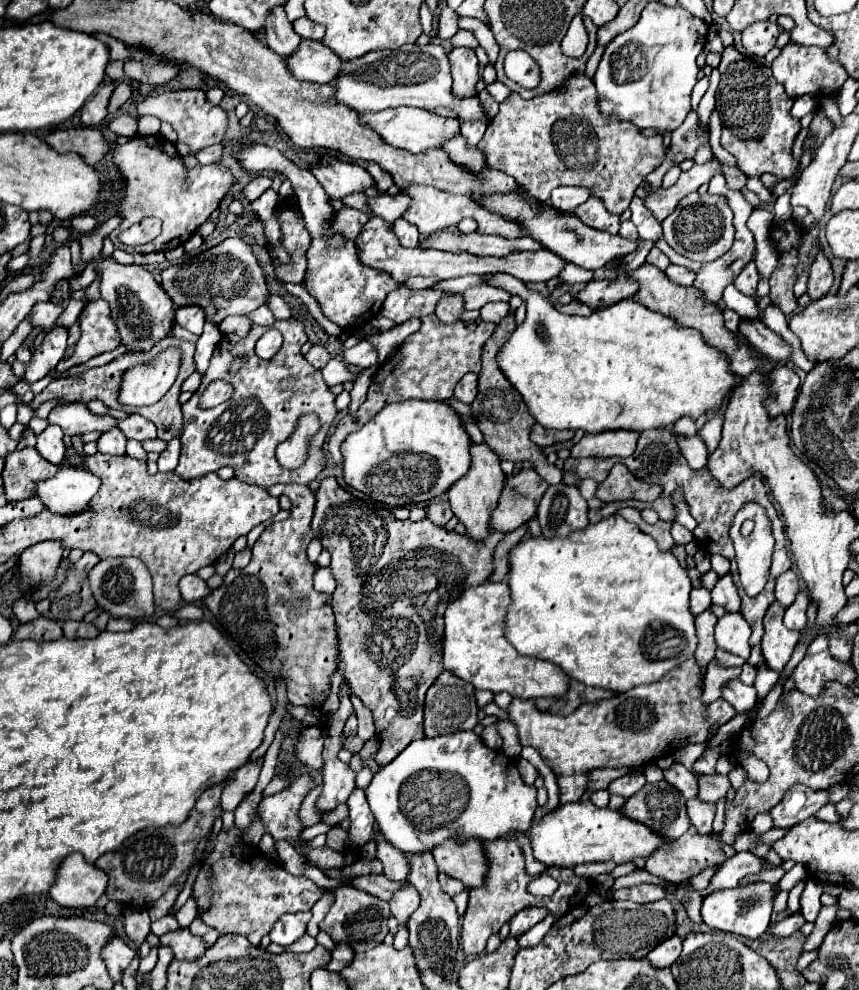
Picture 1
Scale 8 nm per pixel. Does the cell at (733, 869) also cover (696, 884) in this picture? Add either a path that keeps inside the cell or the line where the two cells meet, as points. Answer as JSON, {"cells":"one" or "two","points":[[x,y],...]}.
{"cells":"two","points":[[701,893],[708,887],[708,884],[711,882],[713,875],[715,875],[716,873],[715,869]]}

